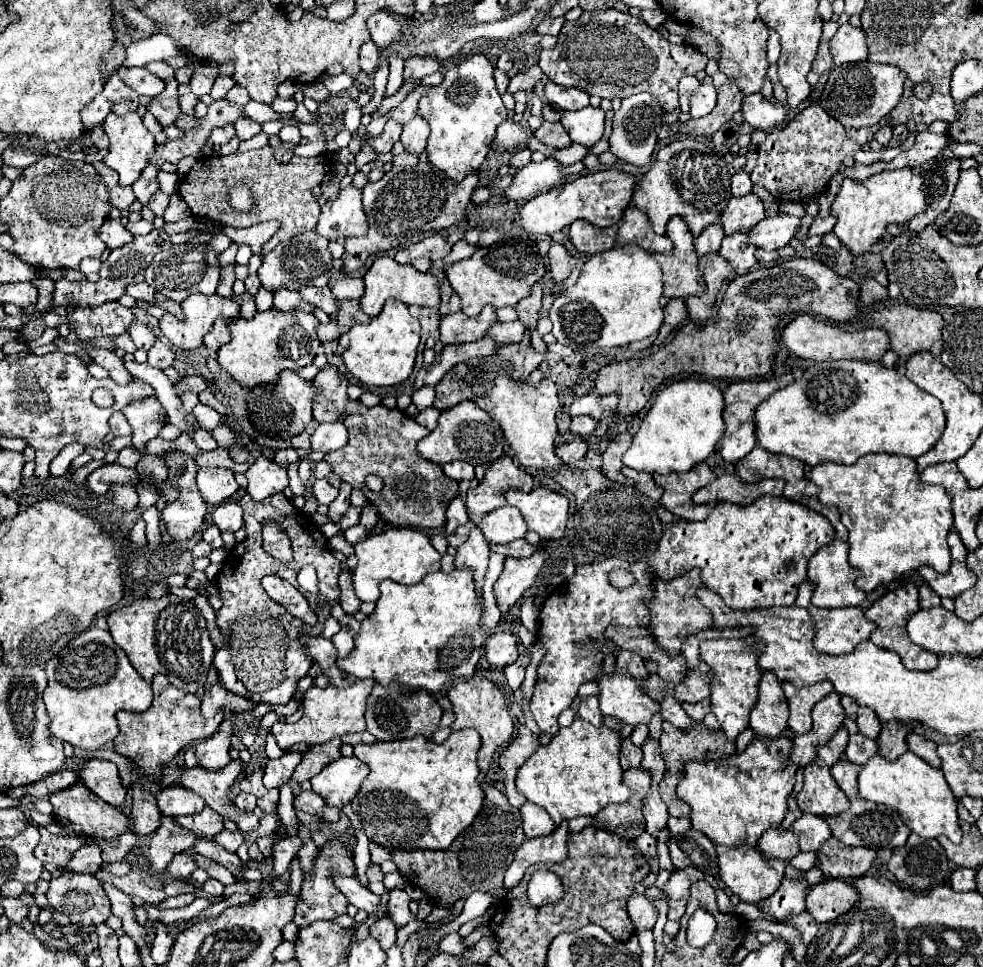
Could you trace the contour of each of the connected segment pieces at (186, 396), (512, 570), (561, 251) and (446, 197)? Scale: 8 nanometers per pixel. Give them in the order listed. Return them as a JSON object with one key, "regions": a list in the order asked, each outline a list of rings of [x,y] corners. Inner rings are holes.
{"regions":[[[[184,390],[182,394],[178,394],[178,398],[182,400],[182,412],[190,414],[194,410],[194,406],[198,404],[198,394],[194,390]]],[[[538,548],[528,558],[520,558],[520,560],[518,558],[506,558],[504,570],[494,584],[496,604],[502,612],[502,618],[516,604],[516,600],[534,584],[534,580],[536,580],[546,558],[548,556],[542,548]]],[[[552,244],[548,252],[548,260],[550,260],[550,274],[554,284],[564,282],[570,276],[572,268],[576,266],[576,258],[572,258],[562,244]]],[[[420,162],[412,170],[392,168],[378,182],[370,182],[362,190],[364,212],[368,216],[368,232],[364,238],[346,238],[344,243],[344,272],[356,272],[366,264],[366,258],[390,248],[404,248],[420,242],[424,234],[438,232],[458,224],[470,204],[470,196],[478,184],[476,174],[468,174],[460,184],[448,180],[430,162]]]]}

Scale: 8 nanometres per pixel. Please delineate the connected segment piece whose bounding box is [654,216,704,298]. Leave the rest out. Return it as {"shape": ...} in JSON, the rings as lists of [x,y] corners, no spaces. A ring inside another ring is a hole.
{"shape":[[[674,216],[668,222],[666,236],[674,244],[674,252],[666,258],[666,254],[654,254],[658,264],[662,266],[664,272],[664,296],[666,298],[688,298],[688,296],[700,296],[704,294],[704,280],[698,270],[698,256],[694,252],[694,236],[690,234],[686,222],[680,216]]]}

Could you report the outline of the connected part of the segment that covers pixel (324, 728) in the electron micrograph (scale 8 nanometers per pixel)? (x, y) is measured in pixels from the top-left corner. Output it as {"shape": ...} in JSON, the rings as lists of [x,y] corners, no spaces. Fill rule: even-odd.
{"shape":[[[358,680],[356,684],[348,686],[348,688],[336,688],[336,686],[328,686],[328,688],[308,688],[304,694],[304,716],[296,722],[296,724],[274,724],[270,728],[270,732],[276,738],[276,744],[282,750],[288,750],[294,744],[322,744],[332,740],[334,736],[344,736],[348,732],[364,732],[366,724],[364,724],[364,712],[366,712],[366,700],[370,696],[374,682],[372,680]]]}

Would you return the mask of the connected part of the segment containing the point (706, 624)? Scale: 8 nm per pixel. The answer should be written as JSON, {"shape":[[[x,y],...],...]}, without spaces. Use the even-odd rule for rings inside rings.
{"shape":[[[695,568],[688,572],[688,576],[680,576],[676,580],[664,582],[664,580],[654,580],[654,588],[656,588],[656,598],[650,600],[648,608],[650,608],[650,632],[652,636],[656,636],[656,642],[670,652],[672,656],[682,654],[682,644],[690,634],[702,632],[702,630],[714,630],[712,624],[712,614],[704,608],[704,604],[696,598],[696,592],[702,588],[702,580],[700,570]]]}

